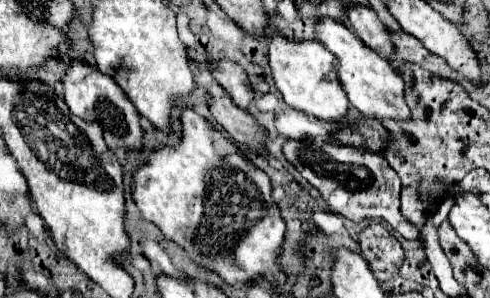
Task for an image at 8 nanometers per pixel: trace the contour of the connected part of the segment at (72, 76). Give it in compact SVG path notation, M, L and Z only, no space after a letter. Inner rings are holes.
M70 57L70 67L66 69L66 75L62 77L64 85L64 101L70 107L70 111L84 121L96 121L100 123L104 131L104 141L112 151L132 149L142 145L142 127L140 127L140 115L134 109L132 101L126 97L126 93L120 89L120 85L106 73L98 71L94 65Z

